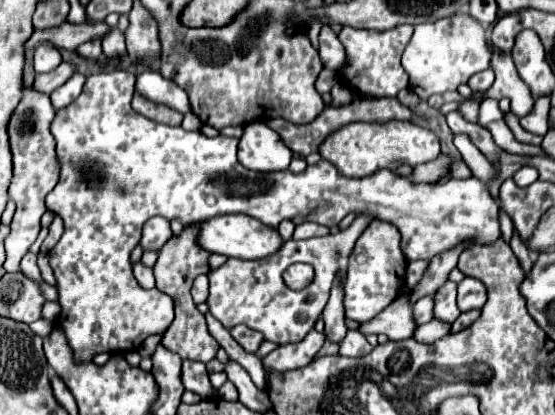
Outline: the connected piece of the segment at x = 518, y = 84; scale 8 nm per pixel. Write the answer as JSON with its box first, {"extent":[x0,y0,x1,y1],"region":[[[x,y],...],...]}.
{"extent":[485,56,535,118],"region":[[[497,56],[491,58],[491,68],[495,70],[495,84],[485,92],[485,98],[503,98],[507,96],[511,100],[511,112],[519,118],[531,114],[535,98],[529,90],[529,86],[519,78],[515,64],[511,62],[511,56]]]}

